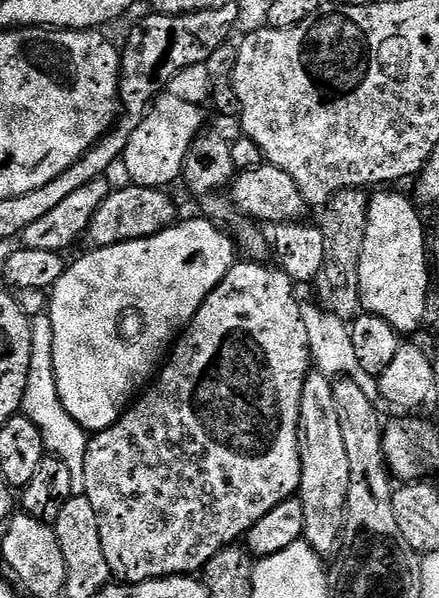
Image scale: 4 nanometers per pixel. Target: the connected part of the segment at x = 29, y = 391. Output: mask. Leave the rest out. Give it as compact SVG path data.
M47 313L31 316L32 332L30 333L30 373L26 377L26 393L22 413L38 425L38 433L42 433L44 450L49 456L61 459L70 469L70 481L73 492L84 490L84 466L86 465L86 449L89 432L84 430L70 413L66 413L66 405L58 397L58 385L54 377L54 325Z

